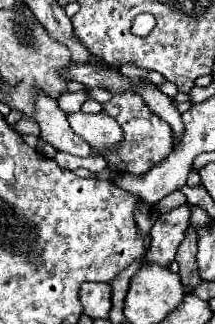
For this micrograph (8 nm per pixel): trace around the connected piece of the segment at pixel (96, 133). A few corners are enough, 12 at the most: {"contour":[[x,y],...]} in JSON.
{"contour":[[71,113],[71,129],[97,153],[115,147],[123,129],[107,113]]}

